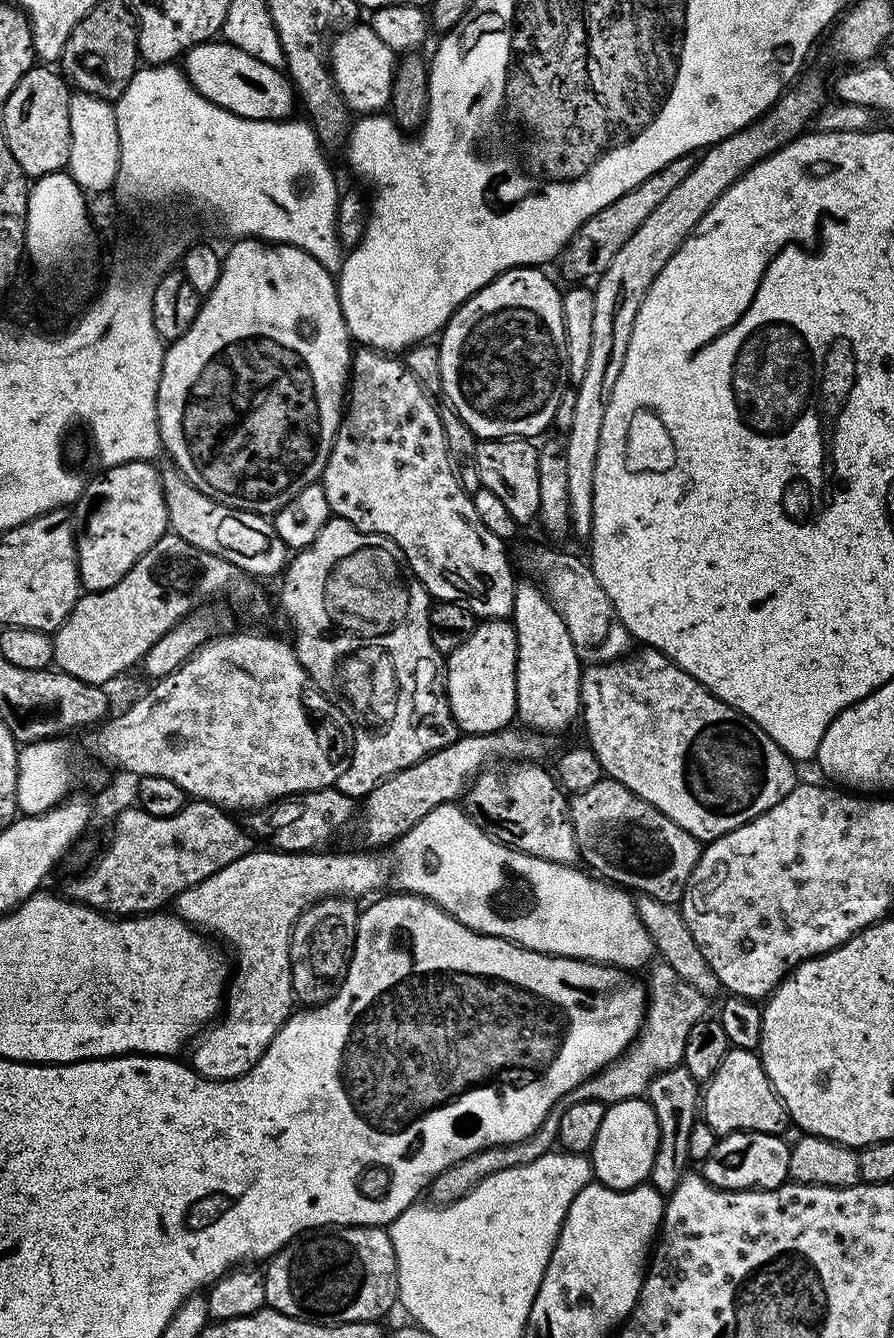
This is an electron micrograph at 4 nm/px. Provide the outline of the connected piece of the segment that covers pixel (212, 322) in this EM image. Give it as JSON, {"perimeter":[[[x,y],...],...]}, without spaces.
{"perimeter":[[[240,238],[235,241],[237,244],[227,253],[222,256],[220,266],[220,277],[218,284],[214,286],[214,290],[210,290],[208,295],[203,297],[198,314],[194,318],[194,322],[190,326],[190,330],[186,330],[186,334],[182,334],[182,338],[171,341],[164,349],[164,361],[162,362],[162,378],[158,386],[158,402],[156,409],[158,410],[158,426],[160,427],[160,443],[163,451],[168,452],[171,463],[174,465],[177,472],[180,472],[187,478],[192,485],[198,490],[202,490],[202,494],[214,497],[218,502],[228,504],[232,508],[238,510],[246,510],[247,512],[256,512],[260,516],[271,517],[278,510],[282,510],[282,506],[286,506],[291,500],[294,500],[298,494],[302,494],[302,490],[306,490],[306,486],[317,483],[324,475],[324,467],[330,458],[330,450],[334,446],[334,438],[336,431],[340,425],[340,417],[342,409],[346,404],[346,389],[350,383],[350,361],[354,355],[353,349],[348,349],[350,345],[350,337],[348,335],[348,327],[344,321],[344,315],[340,309],[340,293],[338,291],[337,281],[334,279],[333,273],[329,269],[321,266],[310,254],[306,254],[302,250],[298,250],[289,244],[274,244],[267,240],[259,238]]]}

